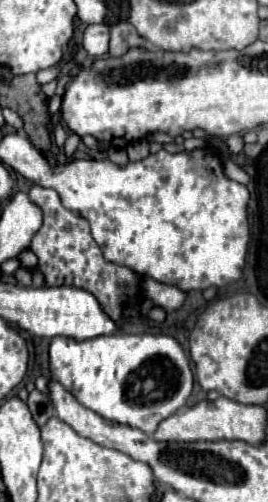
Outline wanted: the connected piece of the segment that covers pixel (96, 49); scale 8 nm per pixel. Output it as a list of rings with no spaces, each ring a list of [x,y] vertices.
[[[90,24],[84,32],[84,50],[92,58],[98,58],[108,52],[108,40],[110,40],[110,30],[106,24]]]

